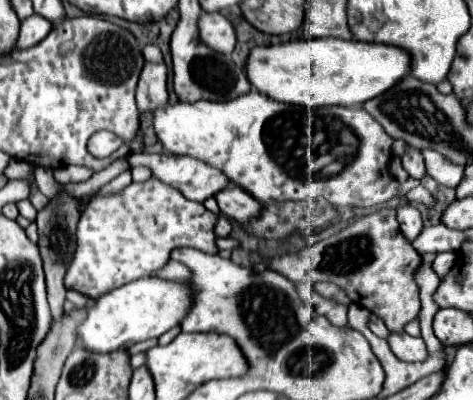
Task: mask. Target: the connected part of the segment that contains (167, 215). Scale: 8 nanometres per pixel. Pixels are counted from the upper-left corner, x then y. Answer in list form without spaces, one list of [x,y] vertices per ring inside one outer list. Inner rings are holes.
[[[150,178],[142,184],[130,184],[128,188],[112,196],[98,196],[88,204],[86,212],[78,220],[76,252],[74,252],[74,260],[70,262],[70,268],[66,270],[64,286],[84,296],[98,298],[132,280],[152,276],[156,270],[160,270],[170,260],[170,252],[174,248],[188,246],[188,248],[202,250],[206,254],[218,254],[216,234],[214,234],[216,222],[218,222],[216,214],[212,214],[198,202],[186,200],[178,190],[170,188],[168,184],[156,178]]]

